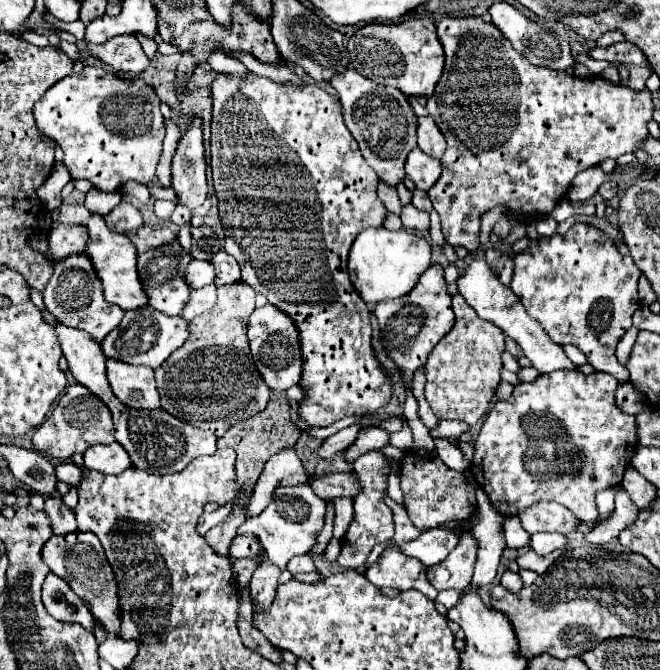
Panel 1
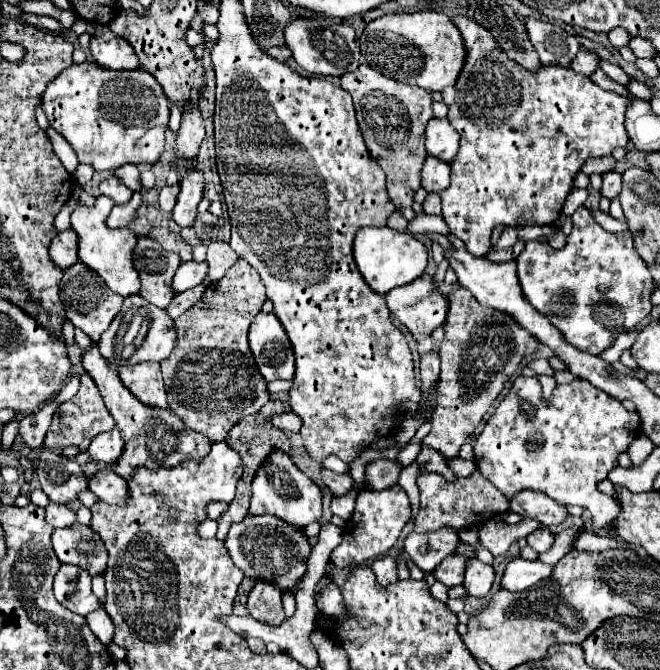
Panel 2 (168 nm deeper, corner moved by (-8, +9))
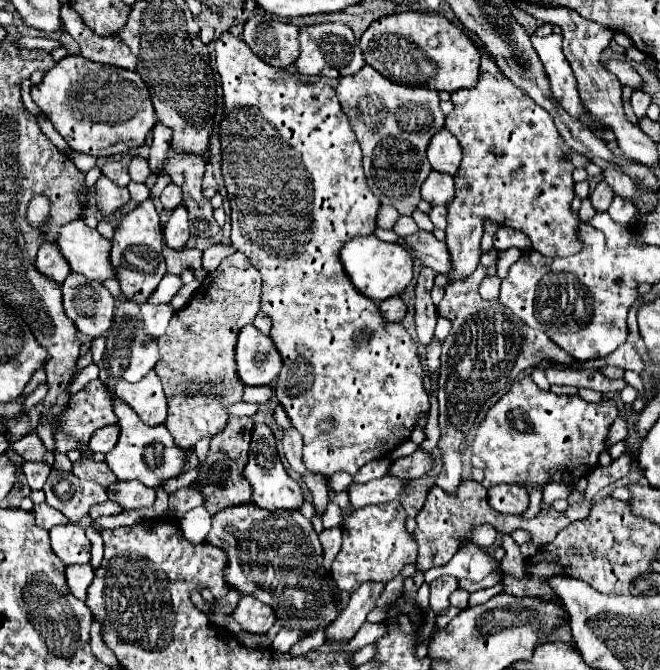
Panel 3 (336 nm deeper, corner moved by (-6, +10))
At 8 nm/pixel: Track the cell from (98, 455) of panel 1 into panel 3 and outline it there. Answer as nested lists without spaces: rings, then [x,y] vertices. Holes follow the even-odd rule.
[[[113,424],[113,426],[105,426],[105,428],[97,430],[97,432],[93,434],[93,440],[89,442],[89,448],[91,448],[93,452],[107,454],[107,452],[117,444],[117,432],[119,432],[117,424]]]

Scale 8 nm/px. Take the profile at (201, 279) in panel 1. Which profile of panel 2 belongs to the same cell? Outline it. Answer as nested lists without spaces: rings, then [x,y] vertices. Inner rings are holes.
[[[195,261],[181,263],[175,277],[173,277],[171,287],[175,289],[175,293],[183,293],[183,291],[199,285],[205,275],[207,275],[207,263],[205,261],[203,263],[195,263]]]

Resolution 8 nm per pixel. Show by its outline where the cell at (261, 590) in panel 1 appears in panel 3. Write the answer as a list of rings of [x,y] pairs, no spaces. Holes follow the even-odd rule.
[[[245,594],[239,600],[239,606],[233,612],[233,618],[241,624],[241,628],[249,630],[249,632],[267,632],[273,624],[275,624],[275,610],[269,608],[267,604],[261,604],[261,600],[257,600],[251,594]]]

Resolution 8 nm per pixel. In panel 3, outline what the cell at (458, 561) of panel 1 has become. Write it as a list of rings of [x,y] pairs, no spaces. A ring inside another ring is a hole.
[[[451,578],[451,580],[433,580],[429,586],[431,586],[429,606],[433,608],[435,616],[439,616],[441,612],[445,612],[451,606],[449,604],[449,594],[459,588],[459,582],[457,582],[457,578]]]

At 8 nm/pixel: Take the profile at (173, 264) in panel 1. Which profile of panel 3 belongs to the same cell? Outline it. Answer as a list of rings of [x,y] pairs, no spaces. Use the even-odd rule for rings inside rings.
[[[151,198],[143,200],[133,208],[129,214],[125,214],[119,222],[119,228],[113,236],[113,250],[111,250],[111,264],[117,268],[117,280],[121,284],[121,290],[127,298],[133,298],[139,304],[147,304],[149,296],[157,290],[161,278],[165,276],[165,258],[161,254],[161,220],[159,214],[151,202]]]

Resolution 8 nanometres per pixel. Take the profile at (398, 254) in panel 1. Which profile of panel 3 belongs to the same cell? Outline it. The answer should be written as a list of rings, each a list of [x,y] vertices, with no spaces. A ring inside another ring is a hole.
[[[375,234],[355,236],[349,240],[341,250],[341,262],[357,290],[375,302],[401,294],[413,280],[413,258],[409,250],[397,242],[383,242]]]

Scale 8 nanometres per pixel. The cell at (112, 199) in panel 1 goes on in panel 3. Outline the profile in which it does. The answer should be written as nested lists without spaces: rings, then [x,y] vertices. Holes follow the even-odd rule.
[[[101,176],[97,180],[95,192],[97,192],[97,206],[101,208],[103,216],[111,216],[113,210],[131,202],[127,188],[121,188],[121,186],[113,184],[107,176]]]

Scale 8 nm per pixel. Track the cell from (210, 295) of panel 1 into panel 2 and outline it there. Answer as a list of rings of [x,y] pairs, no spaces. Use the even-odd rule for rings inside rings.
[[[197,285],[195,289],[189,289],[189,291],[183,291],[183,293],[175,295],[173,301],[171,301],[171,305],[165,309],[167,315],[171,319],[177,319],[179,315],[183,315],[193,303],[199,301],[199,297],[203,297],[203,291],[205,291],[205,287],[203,285]]]

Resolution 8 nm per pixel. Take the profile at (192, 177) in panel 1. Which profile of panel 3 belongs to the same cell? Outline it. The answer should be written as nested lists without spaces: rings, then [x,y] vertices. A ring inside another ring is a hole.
[[[179,204],[167,224],[163,226],[163,234],[165,234],[165,242],[169,248],[183,248],[187,238],[189,238],[189,222],[187,222],[187,210],[185,204]]]

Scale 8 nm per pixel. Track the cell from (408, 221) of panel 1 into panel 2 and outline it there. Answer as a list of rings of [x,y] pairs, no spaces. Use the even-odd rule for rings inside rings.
[[[421,213],[417,215],[409,227],[407,227],[409,233],[429,233],[429,231],[435,231],[435,233],[441,233],[441,235],[447,235],[449,229],[447,229],[447,223],[443,217],[435,217],[435,215],[427,215],[427,213]]]

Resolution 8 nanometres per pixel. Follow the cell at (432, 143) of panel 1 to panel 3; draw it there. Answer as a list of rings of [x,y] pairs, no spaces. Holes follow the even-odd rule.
[[[441,128],[439,132],[433,134],[427,146],[427,158],[433,170],[455,174],[461,162],[461,146],[447,128]]]

